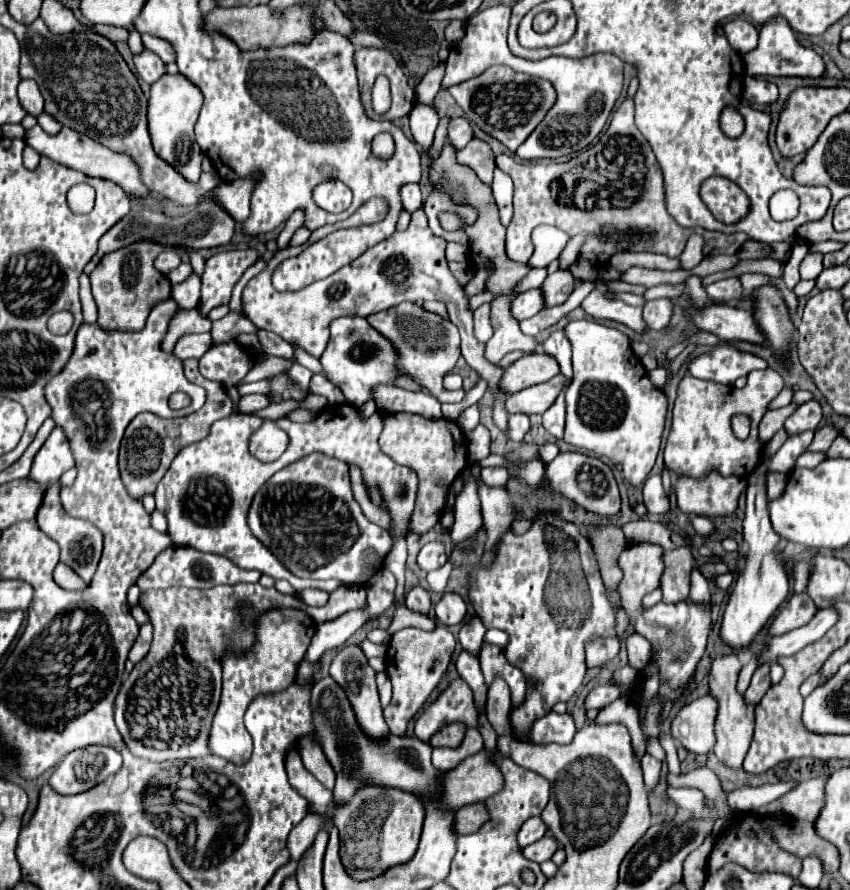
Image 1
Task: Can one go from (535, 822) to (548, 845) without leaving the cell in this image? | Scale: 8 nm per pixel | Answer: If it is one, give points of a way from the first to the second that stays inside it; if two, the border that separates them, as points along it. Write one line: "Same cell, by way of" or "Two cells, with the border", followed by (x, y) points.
Two cells, with the border (521, 849), (543, 839), (545, 834), (548, 833)

